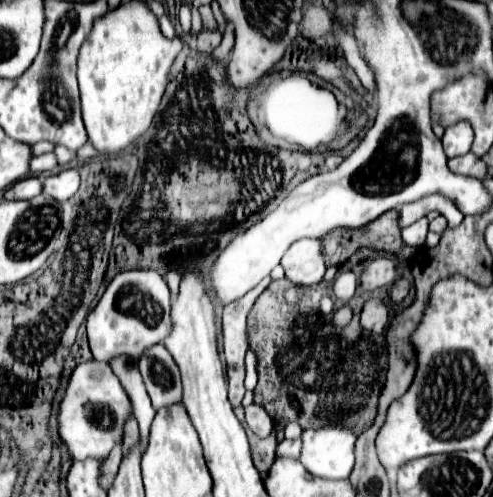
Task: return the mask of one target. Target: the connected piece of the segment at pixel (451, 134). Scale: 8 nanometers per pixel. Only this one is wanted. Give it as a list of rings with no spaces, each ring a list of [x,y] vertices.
[[[461,121],[459,125],[447,127],[441,141],[443,141],[443,151],[449,159],[457,155],[465,155],[469,153],[471,143],[473,143],[473,129],[467,121]]]

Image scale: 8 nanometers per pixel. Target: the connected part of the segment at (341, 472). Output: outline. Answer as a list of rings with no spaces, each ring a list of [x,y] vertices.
[[[319,427],[303,431],[301,463],[315,477],[347,479],[355,465],[357,435],[345,427]]]

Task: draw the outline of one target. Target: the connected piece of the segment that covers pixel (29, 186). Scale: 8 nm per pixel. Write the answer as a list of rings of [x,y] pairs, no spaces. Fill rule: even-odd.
[[[27,177],[17,183],[13,183],[5,191],[5,199],[33,199],[43,191],[43,179],[41,177]]]

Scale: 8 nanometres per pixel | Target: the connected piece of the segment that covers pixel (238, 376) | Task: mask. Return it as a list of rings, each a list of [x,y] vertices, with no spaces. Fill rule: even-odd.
[[[265,277],[255,289],[251,289],[241,301],[227,305],[223,309],[223,355],[227,365],[227,381],[229,381],[229,401],[231,405],[241,405],[245,395],[243,379],[245,379],[245,353],[247,353],[247,331],[245,321],[251,311],[255,299],[269,287],[271,277]]]

